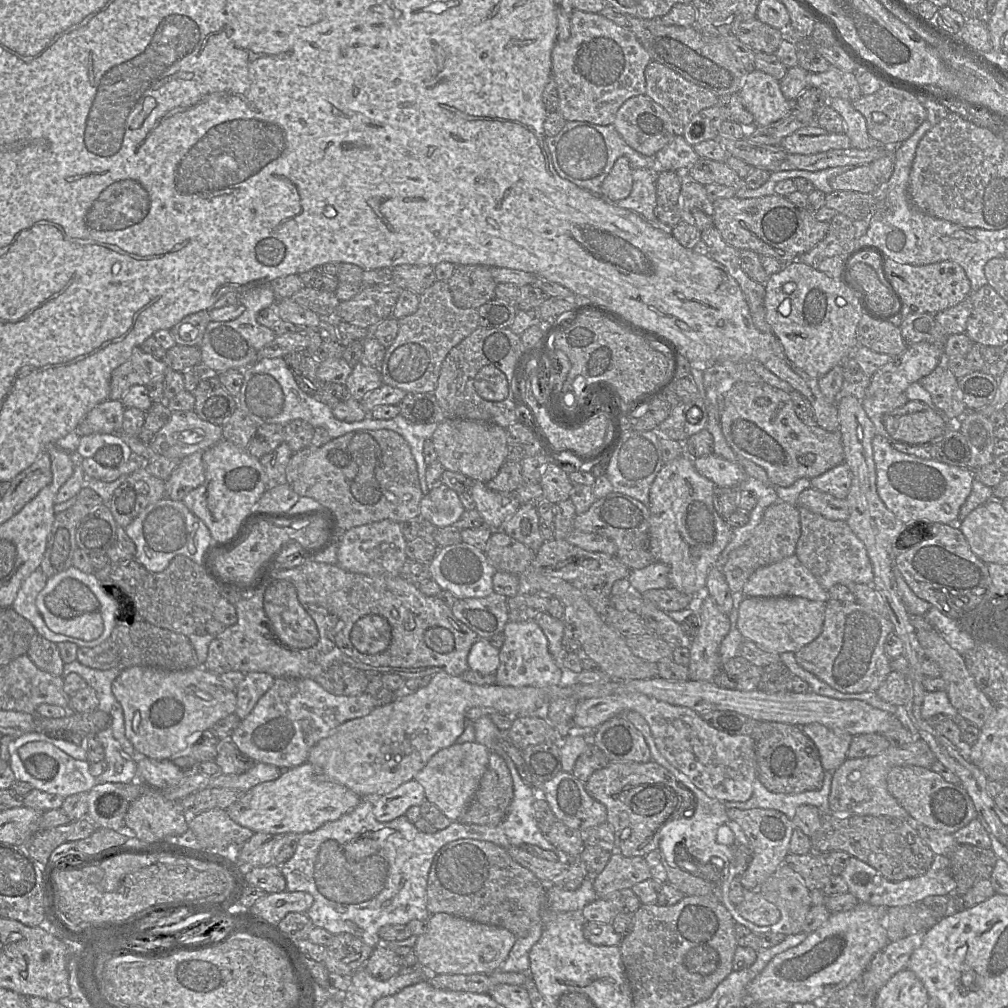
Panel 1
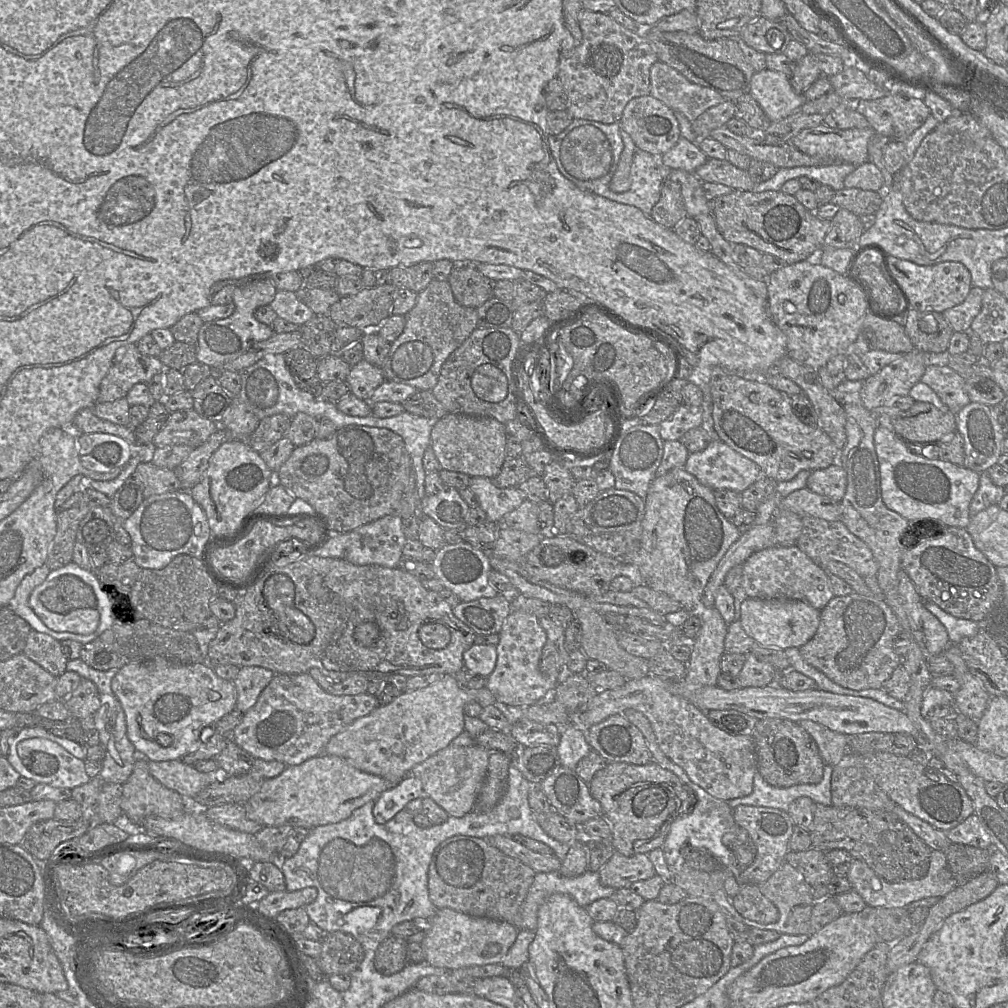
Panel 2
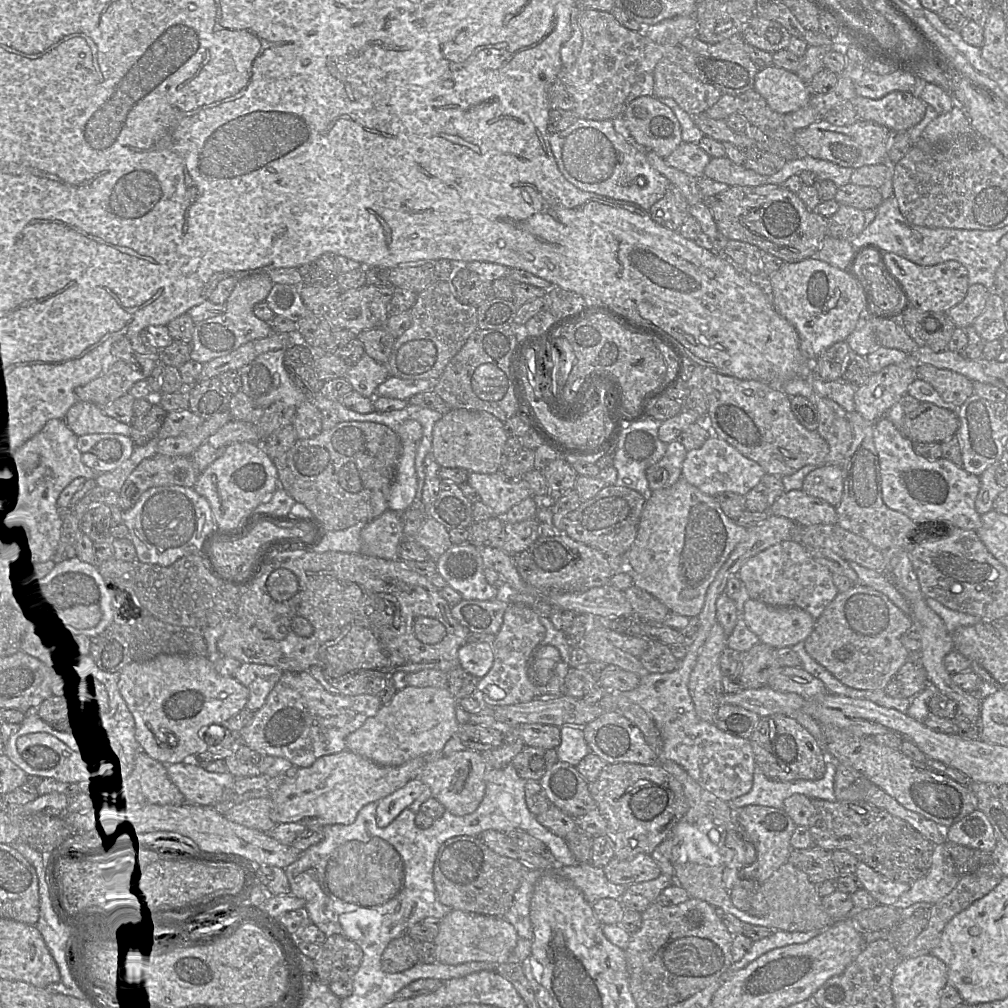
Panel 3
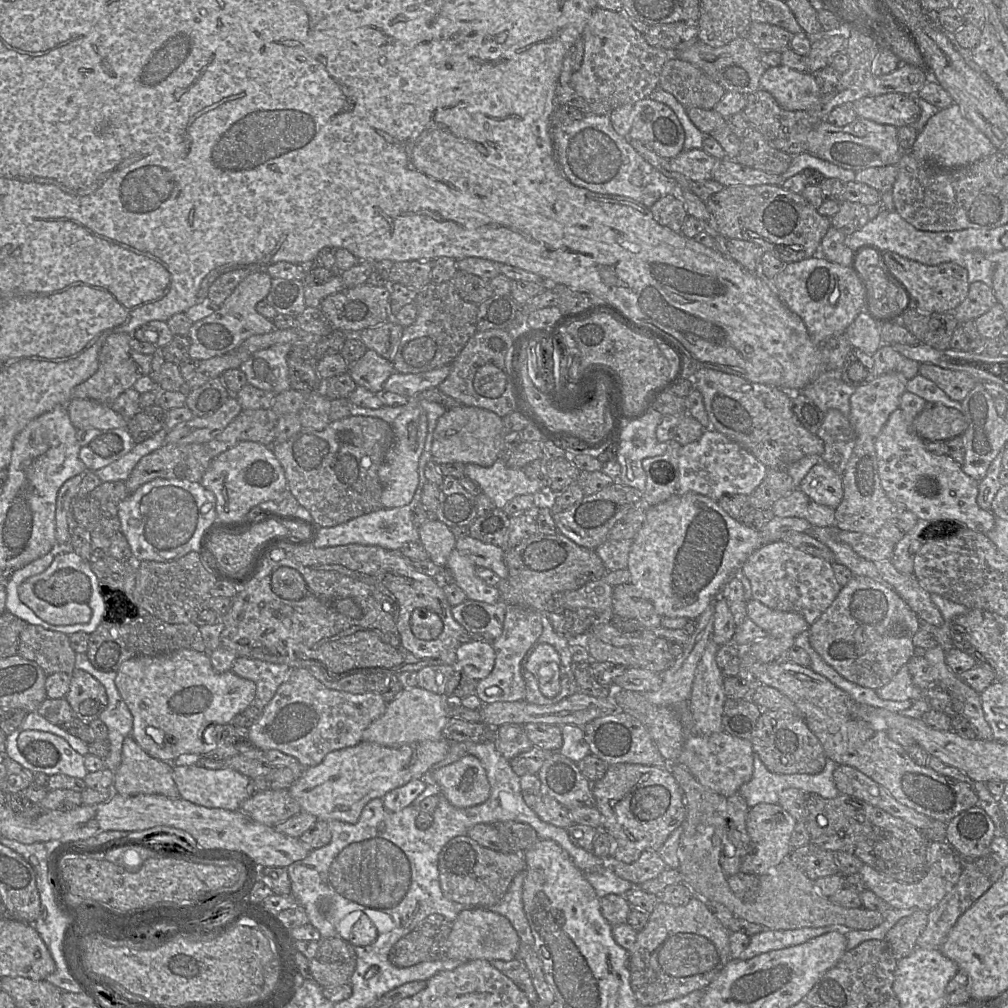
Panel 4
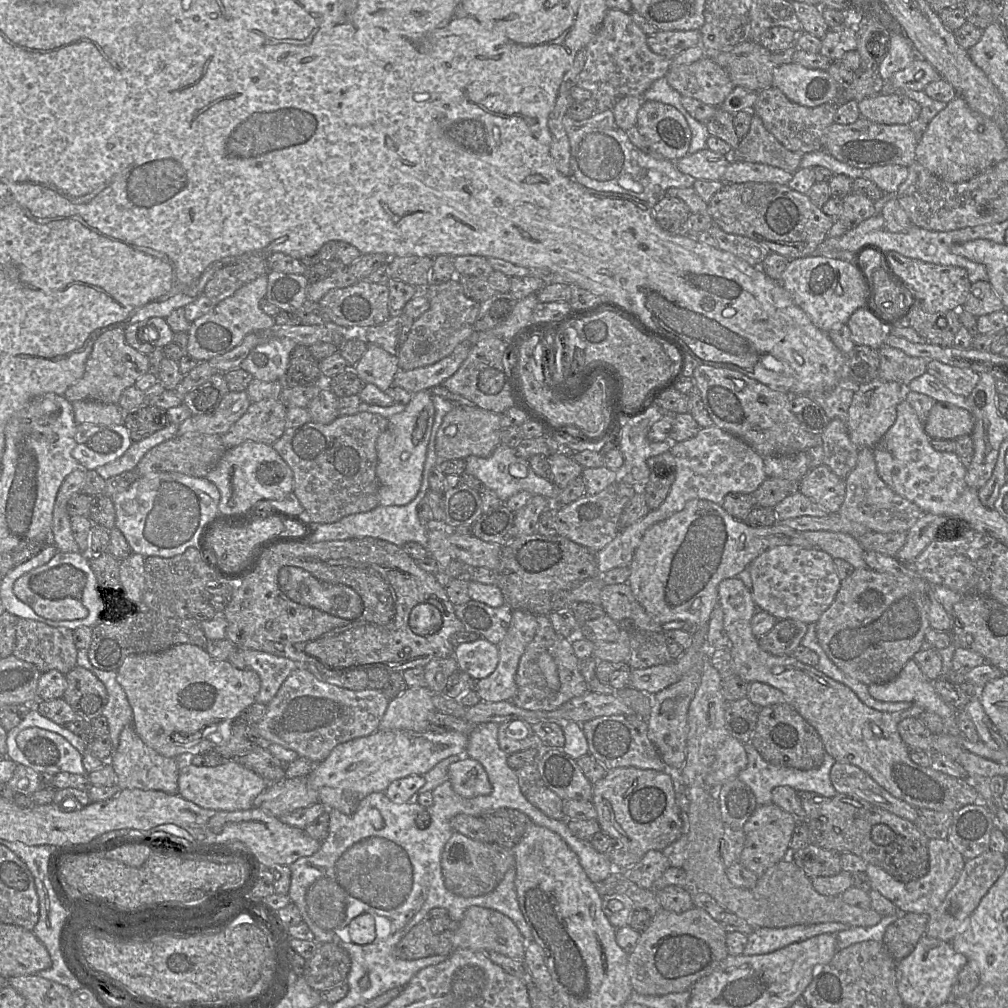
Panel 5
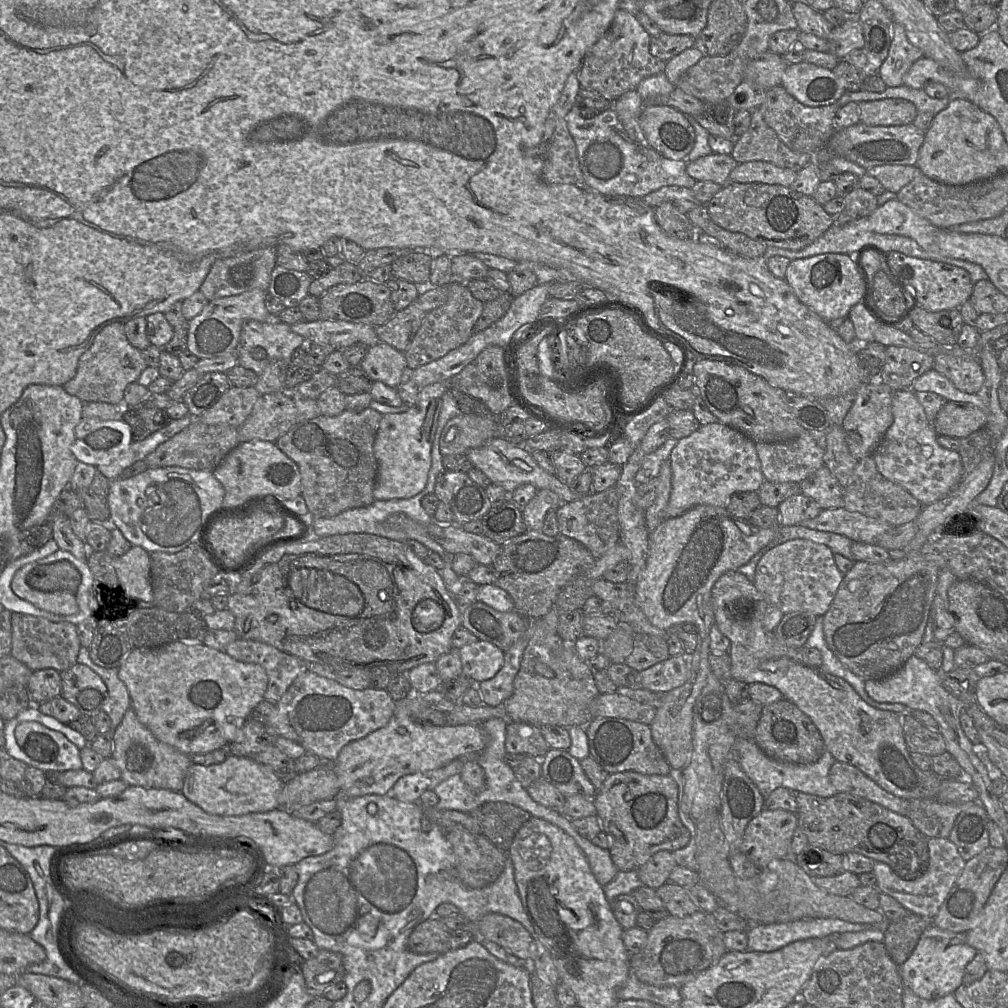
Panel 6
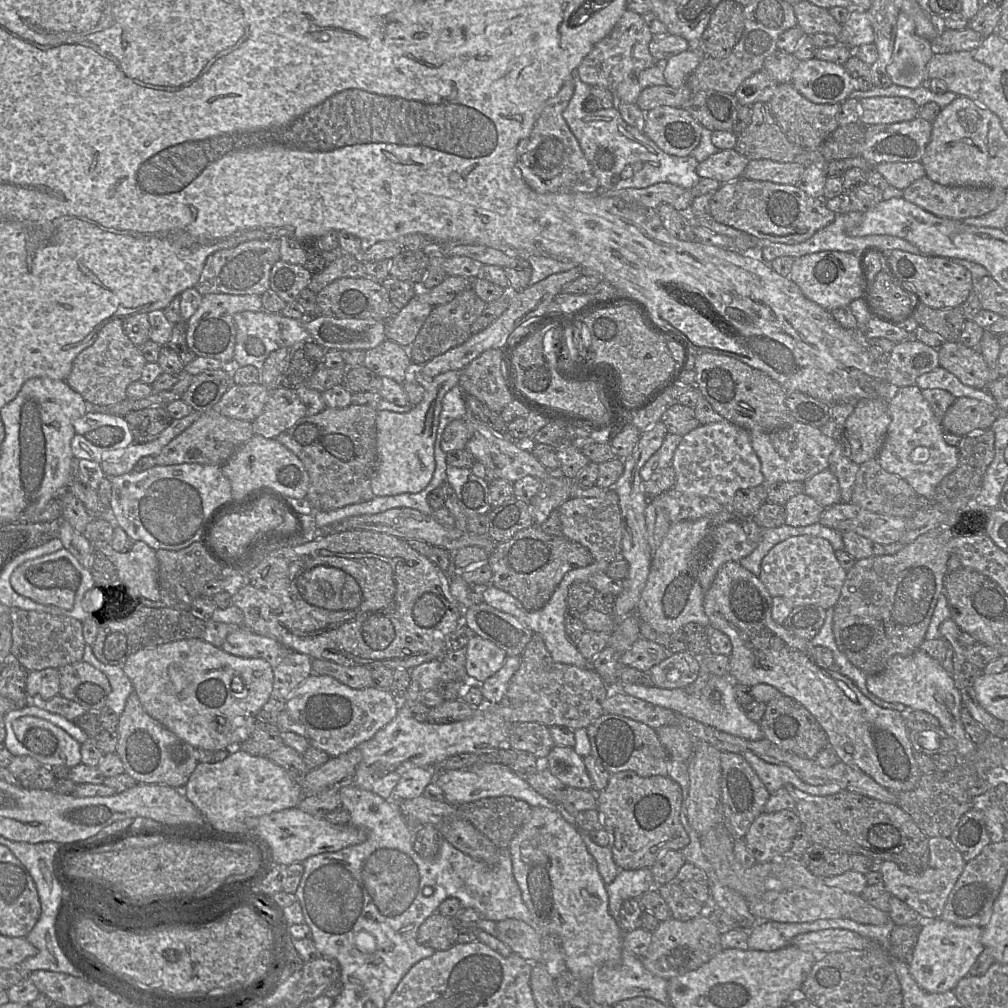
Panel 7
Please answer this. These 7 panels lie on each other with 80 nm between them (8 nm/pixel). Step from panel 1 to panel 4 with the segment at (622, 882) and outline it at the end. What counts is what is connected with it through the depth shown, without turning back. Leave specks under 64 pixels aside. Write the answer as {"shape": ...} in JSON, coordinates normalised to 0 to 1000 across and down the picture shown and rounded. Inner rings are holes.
{"shape":[[[640,844],[628,856],[619,856],[605,850],[601,852],[607,864],[629,878],[651,871],[662,859],[651,844]]]}

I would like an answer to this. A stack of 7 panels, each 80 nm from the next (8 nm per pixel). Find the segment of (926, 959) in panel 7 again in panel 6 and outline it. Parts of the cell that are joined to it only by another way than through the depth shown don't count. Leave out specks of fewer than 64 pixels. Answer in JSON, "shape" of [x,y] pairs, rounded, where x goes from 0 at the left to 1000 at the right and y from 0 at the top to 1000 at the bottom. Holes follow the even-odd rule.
{"shape":[[[923,917],[915,926],[903,949],[892,958],[897,979],[920,992],[945,986],[955,976],[957,960],[968,946],[969,942],[958,934],[958,926],[947,926]]]}

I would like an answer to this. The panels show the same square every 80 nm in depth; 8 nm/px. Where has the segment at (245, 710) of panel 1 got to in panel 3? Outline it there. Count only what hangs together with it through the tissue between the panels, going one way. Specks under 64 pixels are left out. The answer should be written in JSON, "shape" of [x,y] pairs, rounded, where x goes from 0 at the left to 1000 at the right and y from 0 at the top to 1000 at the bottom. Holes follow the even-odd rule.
{"shape":[[[239,658],[232,672],[247,685],[244,702],[251,706],[257,704],[280,669],[281,666],[272,661]]]}

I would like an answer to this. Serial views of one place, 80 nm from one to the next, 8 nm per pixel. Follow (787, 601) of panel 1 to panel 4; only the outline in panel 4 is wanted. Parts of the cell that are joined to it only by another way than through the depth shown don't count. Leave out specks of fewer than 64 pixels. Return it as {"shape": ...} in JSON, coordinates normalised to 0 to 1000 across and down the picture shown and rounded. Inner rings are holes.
{"shape":[[[747,594],[741,597],[741,612],[768,632],[789,633],[804,623],[795,609],[768,605]]]}

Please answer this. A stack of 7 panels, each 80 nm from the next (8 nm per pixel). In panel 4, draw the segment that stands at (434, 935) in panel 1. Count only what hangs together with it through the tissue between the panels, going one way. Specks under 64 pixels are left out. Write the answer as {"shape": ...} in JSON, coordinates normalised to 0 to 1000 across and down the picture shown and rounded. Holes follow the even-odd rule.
{"shape":[[[465,901],[458,903],[448,915],[441,949],[456,953],[506,953],[512,950],[516,938],[516,931],[502,910],[482,901]]]}

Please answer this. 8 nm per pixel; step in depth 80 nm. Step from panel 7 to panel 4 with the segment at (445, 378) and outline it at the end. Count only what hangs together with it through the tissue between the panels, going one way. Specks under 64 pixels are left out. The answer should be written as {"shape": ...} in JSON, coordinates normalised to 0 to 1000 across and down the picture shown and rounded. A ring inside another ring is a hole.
{"shape":[[[419,404],[406,405],[389,420],[391,440],[384,448],[375,472],[380,482],[380,504],[394,504],[405,501],[410,495],[415,480],[415,461],[425,430],[425,417]]]}

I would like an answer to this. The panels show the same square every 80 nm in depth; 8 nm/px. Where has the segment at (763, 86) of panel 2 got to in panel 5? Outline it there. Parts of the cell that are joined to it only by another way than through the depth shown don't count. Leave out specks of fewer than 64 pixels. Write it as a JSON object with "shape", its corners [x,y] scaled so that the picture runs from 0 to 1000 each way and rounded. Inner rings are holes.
{"shape":[[[791,63],[770,65],[766,85],[772,87],[786,101],[799,106],[811,106],[831,98],[833,89],[820,70],[800,67]]]}

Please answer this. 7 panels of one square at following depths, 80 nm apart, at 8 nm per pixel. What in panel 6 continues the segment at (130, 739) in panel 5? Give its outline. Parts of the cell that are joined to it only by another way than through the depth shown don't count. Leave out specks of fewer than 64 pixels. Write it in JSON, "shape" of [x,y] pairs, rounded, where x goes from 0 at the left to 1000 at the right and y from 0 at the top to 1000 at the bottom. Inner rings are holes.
{"shape":[[[129,701],[120,717],[112,724],[113,741],[111,752],[120,765],[120,773],[129,780],[180,785],[183,771],[190,758],[188,749],[154,732],[136,712]]]}

